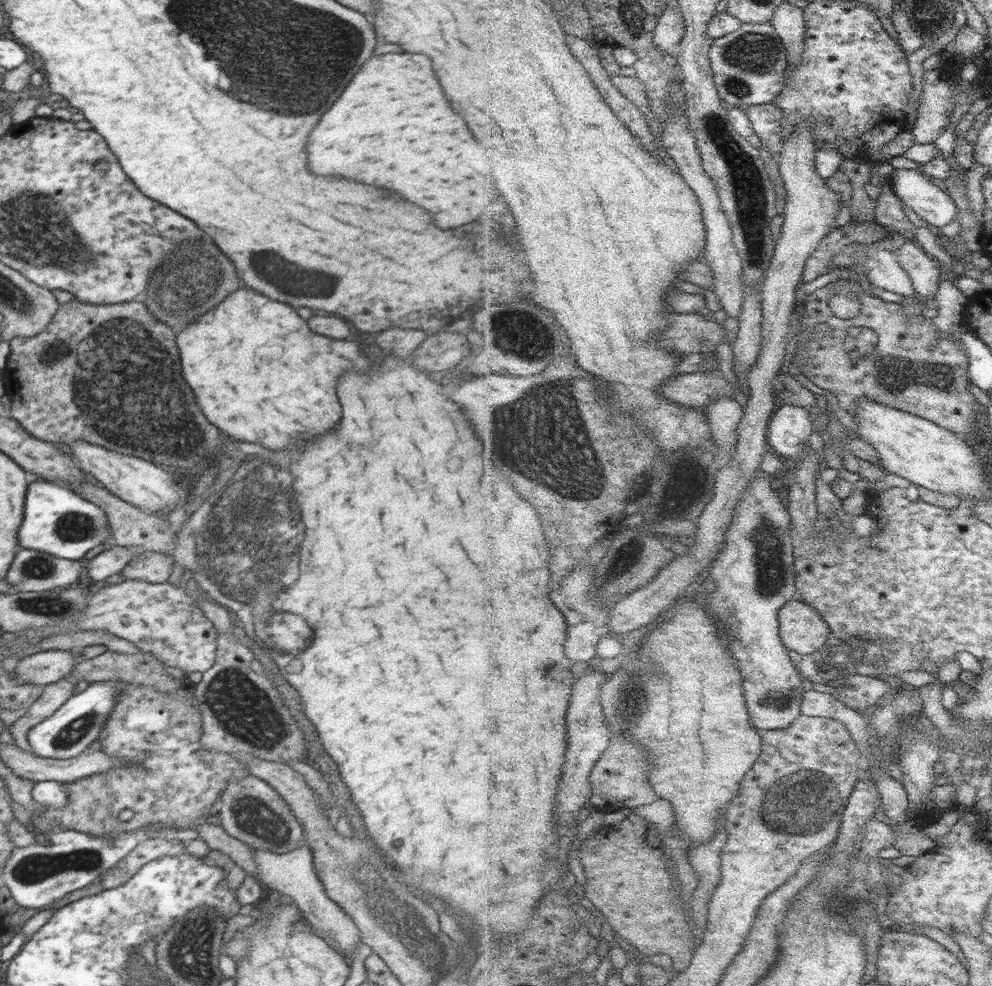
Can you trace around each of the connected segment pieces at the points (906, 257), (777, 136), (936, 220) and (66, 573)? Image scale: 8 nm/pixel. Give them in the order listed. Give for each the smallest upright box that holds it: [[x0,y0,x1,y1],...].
[[897,240,941,303],[747,102,786,161],[890,169,957,227],[5,550,82,593]]

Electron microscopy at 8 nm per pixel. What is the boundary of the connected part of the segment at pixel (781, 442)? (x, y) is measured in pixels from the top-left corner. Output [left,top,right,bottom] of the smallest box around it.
[771,404,814,457]

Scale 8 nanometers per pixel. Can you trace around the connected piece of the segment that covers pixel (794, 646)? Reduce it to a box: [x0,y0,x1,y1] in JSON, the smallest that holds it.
[780,597,834,657]

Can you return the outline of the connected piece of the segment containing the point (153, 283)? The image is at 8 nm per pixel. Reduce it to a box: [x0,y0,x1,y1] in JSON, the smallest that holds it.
[140,240,240,332]

